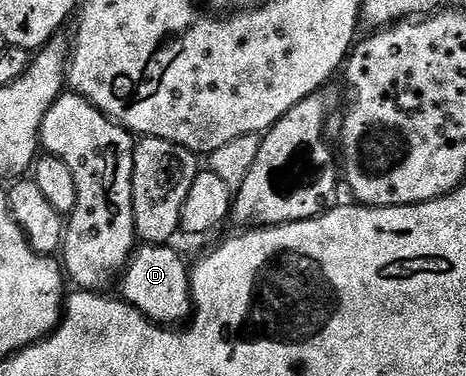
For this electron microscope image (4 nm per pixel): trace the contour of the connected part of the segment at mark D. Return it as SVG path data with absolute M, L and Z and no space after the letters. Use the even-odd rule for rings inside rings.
M140 244L133 249L128 265L122 271L122 277L119 279L118 291L119 297L128 305L132 306L138 312L142 312L152 322L161 324L176 324L180 317L187 315L190 310L192 300L192 279L190 277L189 263L184 263L184 258L175 250L175 245L165 244L162 246L149 246Z

